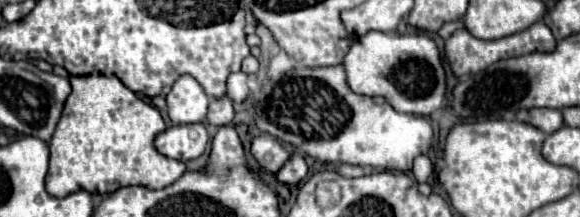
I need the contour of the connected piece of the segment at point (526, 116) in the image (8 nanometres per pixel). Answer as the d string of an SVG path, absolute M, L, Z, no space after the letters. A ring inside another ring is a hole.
M531 108L531 110L519 110L517 118L521 122L527 122L545 134L557 132L557 128L563 126L563 116L561 110L551 110L551 108Z

